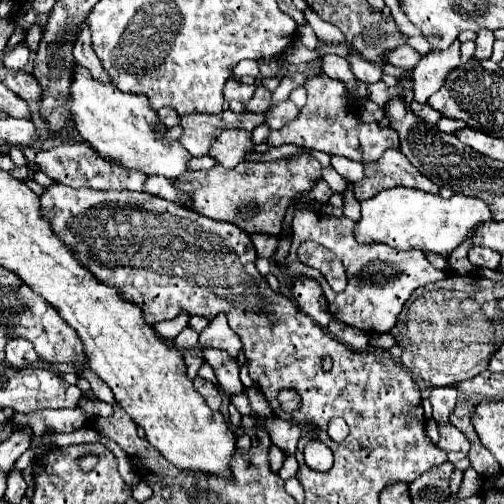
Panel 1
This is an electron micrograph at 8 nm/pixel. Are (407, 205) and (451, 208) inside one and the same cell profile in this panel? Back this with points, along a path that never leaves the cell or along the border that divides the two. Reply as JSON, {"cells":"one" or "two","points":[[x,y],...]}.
{"cells":"one","points":[[429,207]]}

